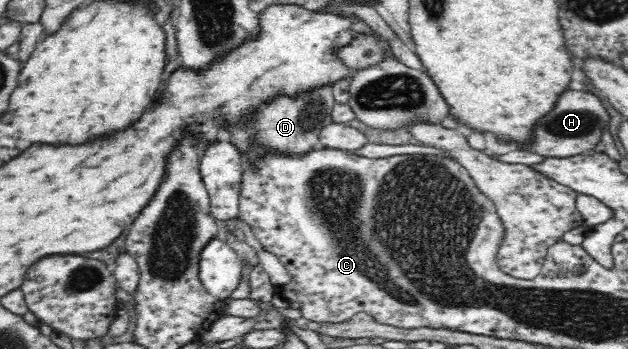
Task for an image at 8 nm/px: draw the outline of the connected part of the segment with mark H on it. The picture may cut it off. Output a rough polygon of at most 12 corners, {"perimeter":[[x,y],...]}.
{"perimeter":[[583,89],[565,90],[531,141],[501,141],[539,156],[600,151],[609,115]]}

